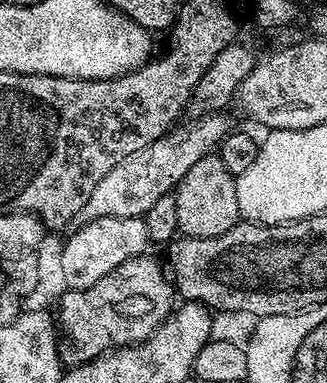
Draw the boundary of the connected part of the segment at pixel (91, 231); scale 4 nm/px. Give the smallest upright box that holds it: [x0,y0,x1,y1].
[62,216,149,290]

